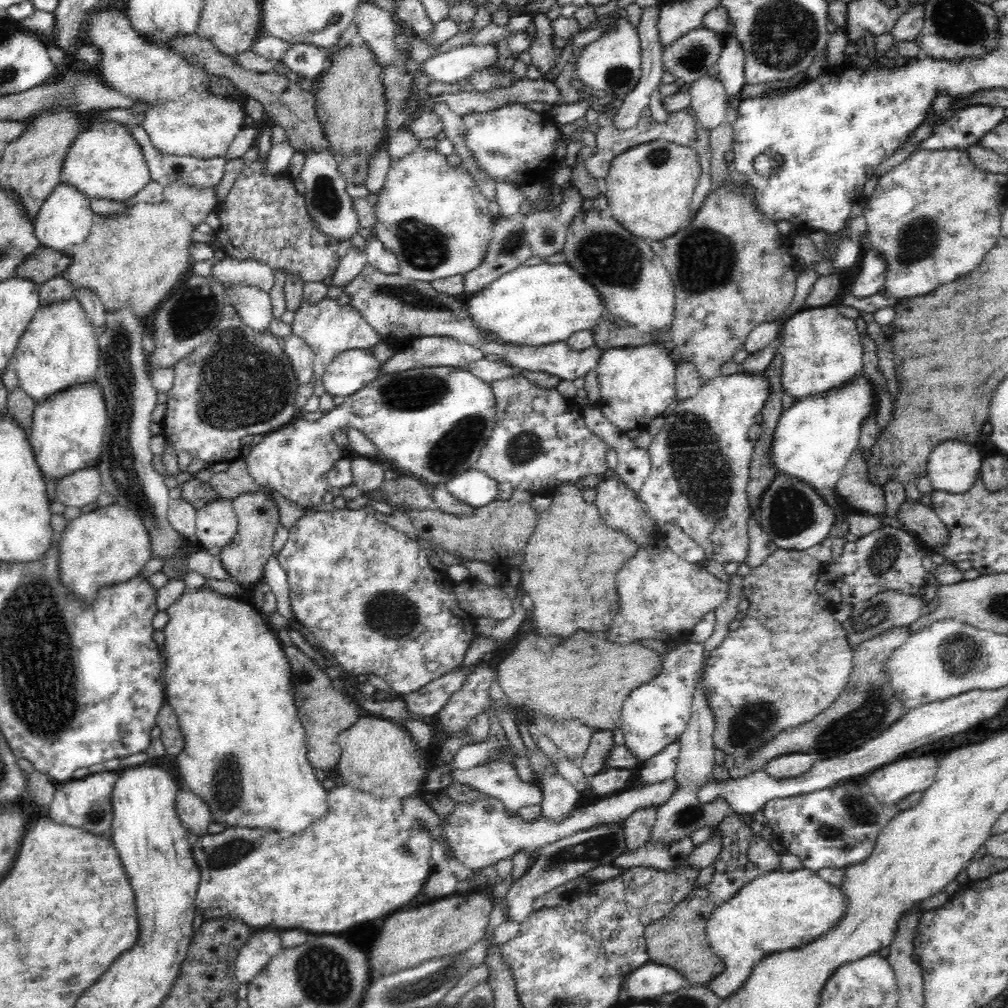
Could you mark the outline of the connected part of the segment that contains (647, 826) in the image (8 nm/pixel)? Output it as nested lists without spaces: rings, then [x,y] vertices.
[[[648,809],[639,810],[624,821],[622,832],[625,852],[632,853],[650,840],[650,832],[656,820],[657,810]]]

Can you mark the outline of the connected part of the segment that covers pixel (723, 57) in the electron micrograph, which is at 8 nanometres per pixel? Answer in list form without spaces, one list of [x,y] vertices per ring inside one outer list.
[[[733,35],[726,36],[726,44],[715,67],[717,78],[724,85],[727,98],[736,103],[736,94],[745,83],[744,76],[745,52],[740,48],[740,42]]]

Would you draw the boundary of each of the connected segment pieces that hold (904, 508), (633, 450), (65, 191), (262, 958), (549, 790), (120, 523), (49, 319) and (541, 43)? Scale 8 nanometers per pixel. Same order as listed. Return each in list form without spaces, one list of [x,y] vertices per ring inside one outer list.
[[[906,498],[897,509],[897,518],[911,534],[936,548],[950,538],[948,527],[943,524],[933,507]]]
[[[585,405],[582,409],[587,426],[617,452],[619,460],[614,472],[620,474],[620,480],[638,494],[652,468],[649,451],[637,447],[627,435],[608,421],[600,409],[591,405]]]
[[[68,182],[57,183],[52,194],[41,203],[40,210],[34,218],[35,235],[39,239],[39,246],[65,251],[68,246],[84,242],[89,235],[94,217],[95,214],[90,209],[90,198],[87,198],[82,190]]]
[[[270,928],[252,931],[235,960],[239,984],[250,982],[281,948],[280,932]]]
[[[558,772],[549,773],[540,780],[544,798],[540,802],[540,814],[551,815],[551,818],[565,817],[574,808],[580,806],[579,794],[572,784]]]
[[[122,504],[82,513],[69,521],[60,536],[60,579],[86,603],[106,583],[120,583],[139,574],[151,558],[152,536],[144,519]]]
[[[66,299],[41,305],[33,314],[33,320],[29,326],[25,328],[24,335],[20,336],[12,356],[11,361],[16,368],[20,388],[38,404],[41,400],[48,399],[50,395],[73,386],[74,383],[96,380],[100,356],[98,336],[98,330],[87,318],[83,306],[77,299]]]
[[[534,13],[533,22],[535,24],[535,38],[537,38],[527,49],[532,57],[534,65],[541,74],[547,74],[552,68],[557,66],[558,51],[552,43],[555,36],[551,20],[544,13]]]

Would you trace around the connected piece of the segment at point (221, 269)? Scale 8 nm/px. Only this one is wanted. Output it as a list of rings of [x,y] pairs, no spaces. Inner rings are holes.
[[[226,257],[214,264],[210,277],[220,283],[224,289],[232,285],[250,285],[270,293],[274,286],[272,268],[256,260],[238,260]]]

